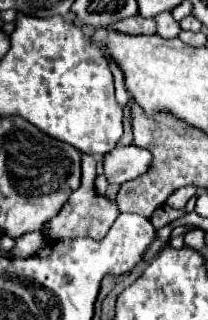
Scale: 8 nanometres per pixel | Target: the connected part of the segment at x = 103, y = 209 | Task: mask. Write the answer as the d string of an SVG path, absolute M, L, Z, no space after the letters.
M83 155L81 161L81 169L83 169L83 177L81 177L81 187L77 191L73 191L73 195L67 199L67 203L61 207L61 211L49 219L41 229L39 235L49 233L49 237L53 241L59 239L77 239L77 237L91 237L91 239L103 239L107 235L107 231L111 229L115 217L119 215L117 207L113 207L113 201L101 197L95 193L93 181L95 181L95 169L97 169L97 159L93 155Z

